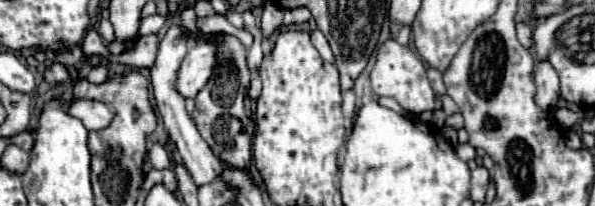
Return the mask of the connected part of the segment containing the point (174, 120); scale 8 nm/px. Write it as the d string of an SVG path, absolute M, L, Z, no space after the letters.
M170 27L166 37L160 41L160 49L158 49L158 57L154 67L150 69L150 79L152 79L152 89L154 89L154 97L156 97L156 105L158 111L164 119L164 127L170 135L170 139L176 143L176 149L180 153L180 157L184 159L184 165L188 167L188 173L192 177L192 181L200 187L206 183L212 183L212 179L218 179L222 175L224 169L228 169L228 165L224 165L208 147L208 143L204 143L204 139L200 137L192 117L186 113L184 109L184 97L174 89L174 81L176 81L176 71L184 59L184 55L188 53L188 41L182 35L180 27Z

